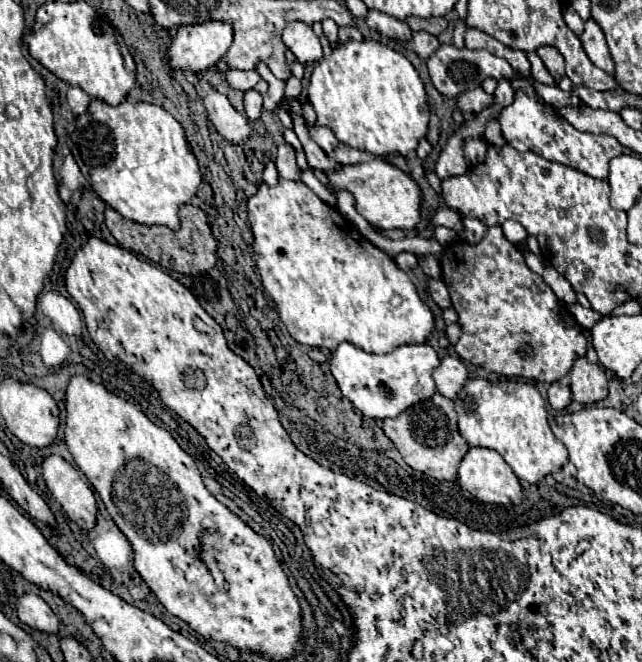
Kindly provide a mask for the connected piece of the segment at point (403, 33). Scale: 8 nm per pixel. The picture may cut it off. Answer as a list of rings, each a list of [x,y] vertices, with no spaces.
[[[369,9],[367,15],[363,17],[363,21],[367,23],[369,29],[379,31],[379,35],[383,35],[383,37],[389,37],[389,39],[393,39],[393,37],[397,37],[397,39],[409,39],[411,37],[411,29],[407,27],[407,23],[397,21],[397,19],[389,17],[389,15],[381,13],[381,11]]]

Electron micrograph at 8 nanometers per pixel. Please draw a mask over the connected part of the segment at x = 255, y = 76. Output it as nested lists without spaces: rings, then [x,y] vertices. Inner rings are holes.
[[[229,69],[227,71],[227,81],[231,87],[241,89],[241,91],[249,91],[259,83],[261,75],[257,71],[239,71],[239,69]]]

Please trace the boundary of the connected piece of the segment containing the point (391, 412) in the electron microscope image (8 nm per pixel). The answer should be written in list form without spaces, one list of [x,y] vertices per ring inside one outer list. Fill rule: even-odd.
[[[341,343],[335,351],[333,351],[333,359],[331,359],[331,373],[341,389],[341,393],[367,417],[371,419],[387,419],[387,417],[397,417],[399,413],[403,413],[407,407],[411,407],[417,401],[429,399],[435,393],[435,383],[433,383],[433,369],[439,365],[439,357],[435,353],[435,349],[431,345],[401,345],[395,351],[387,353],[387,355],[375,355],[375,353],[365,353],[361,349],[357,349],[351,343]]]

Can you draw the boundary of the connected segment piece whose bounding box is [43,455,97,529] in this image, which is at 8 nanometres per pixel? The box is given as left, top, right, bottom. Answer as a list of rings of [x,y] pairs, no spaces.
[[[49,455],[43,461],[43,477],[67,517],[81,529],[91,529],[95,525],[97,503],[91,487],[81,479],[79,471],[61,455]]]

